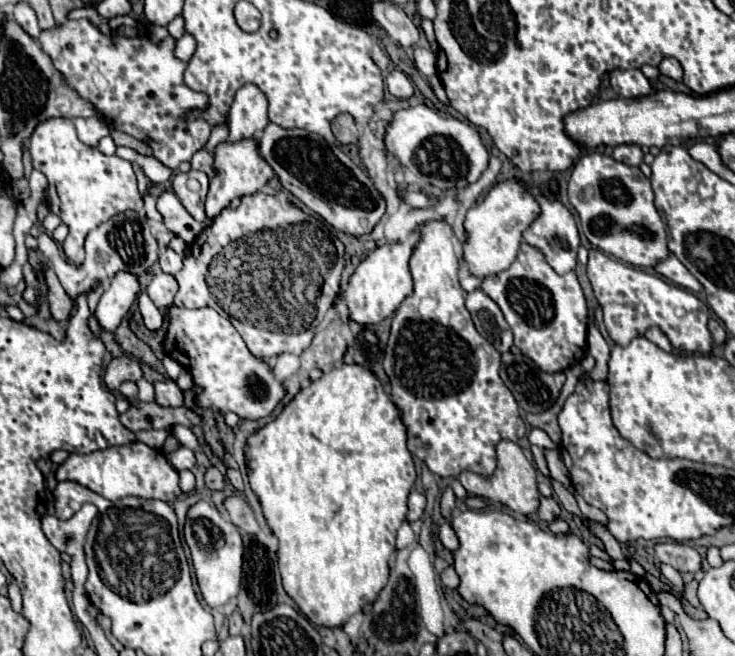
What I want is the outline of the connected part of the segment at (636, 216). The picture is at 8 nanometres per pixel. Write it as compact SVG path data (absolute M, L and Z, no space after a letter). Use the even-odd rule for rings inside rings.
M600 152L584 154L572 168L572 176L568 182L568 198L580 214L580 226L584 236L594 248L608 252L618 260L638 268L654 268L658 262L670 256L666 226L654 208L654 192L650 179L640 172L640 168L626 166ZM612 180L620 180L624 198L604 198L602 186L608 182L612 184Z

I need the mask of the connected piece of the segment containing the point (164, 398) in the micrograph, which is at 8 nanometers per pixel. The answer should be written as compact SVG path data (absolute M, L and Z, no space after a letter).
M164 380L164 382L156 382L156 402L160 406L182 406L182 390L176 386L176 382L172 380Z

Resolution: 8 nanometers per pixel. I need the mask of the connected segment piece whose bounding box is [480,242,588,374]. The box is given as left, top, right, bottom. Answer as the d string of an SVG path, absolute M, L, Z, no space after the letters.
M520 242L512 266L506 272L484 278L480 288L500 306L514 334L514 346L544 372L564 372L584 358L588 312L584 292L574 272L556 274L538 250Z

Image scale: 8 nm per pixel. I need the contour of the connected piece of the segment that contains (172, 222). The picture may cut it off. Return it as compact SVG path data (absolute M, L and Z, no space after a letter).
M162 192L158 196L158 212L162 214L166 228L172 230L176 236L180 236L186 244L192 244L194 238L202 230L202 224L196 222L186 212L186 208L180 204L180 200L174 196L174 192Z

